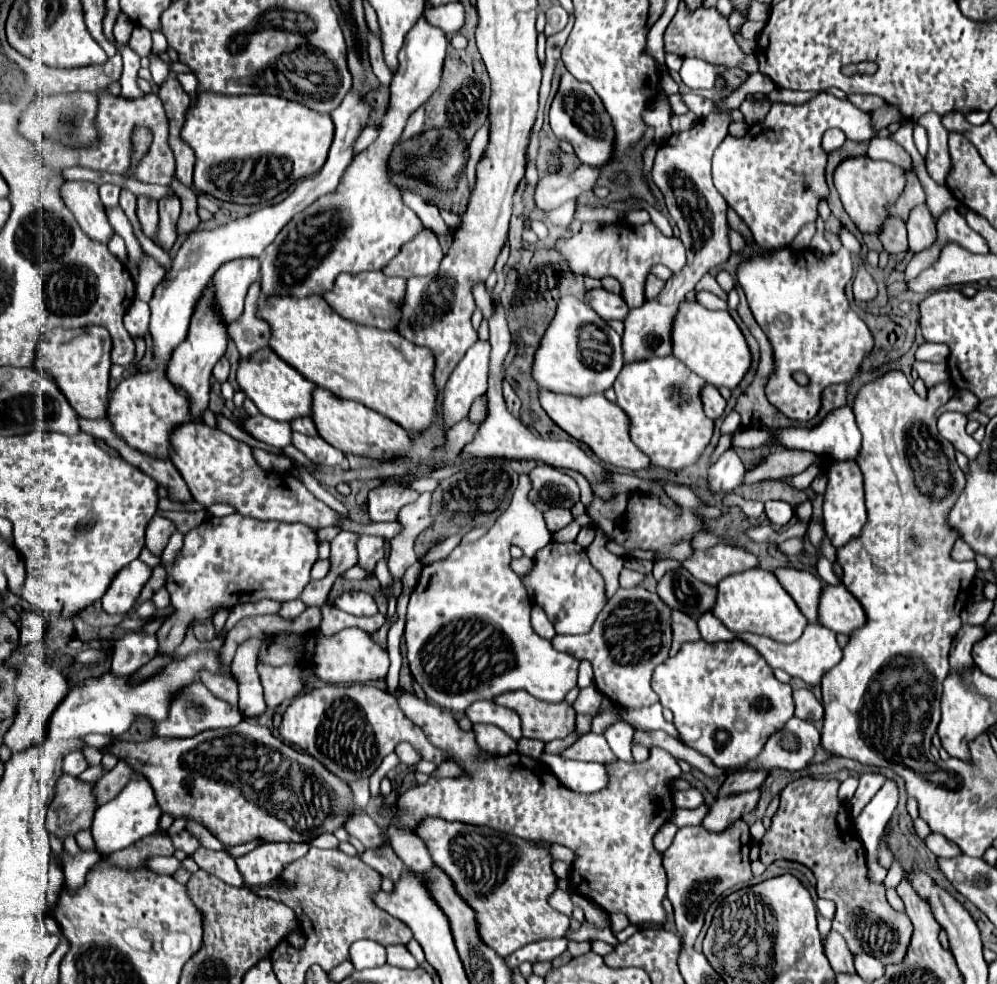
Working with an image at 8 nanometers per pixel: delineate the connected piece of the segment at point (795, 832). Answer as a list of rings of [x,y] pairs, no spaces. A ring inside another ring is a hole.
[[[801,777],[791,781],[781,791],[781,803],[771,819],[769,833],[761,839],[759,859],[771,865],[779,859],[797,861],[809,867],[817,879],[817,895],[831,899],[837,905],[833,929],[847,941],[851,953],[869,953],[883,965],[899,963],[905,957],[913,925],[905,913],[897,913],[885,899],[885,887],[867,881],[865,851],[857,839],[857,831],[849,819],[845,805],[837,797],[839,781],[823,781]],[[847,815],[847,829],[851,829],[851,845],[845,843],[839,829],[839,817]]]

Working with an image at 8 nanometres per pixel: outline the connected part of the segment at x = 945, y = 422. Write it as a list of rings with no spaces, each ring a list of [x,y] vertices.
[[[943,413],[937,419],[937,429],[941,437],[945,437],[957,451],[961,451],[963,455],[967,455],[969,461],[973,461],[973,457],[977,457],[977,453],[981,451],[981,445],[965,433],[965,423],[967,417],[963,413]]]

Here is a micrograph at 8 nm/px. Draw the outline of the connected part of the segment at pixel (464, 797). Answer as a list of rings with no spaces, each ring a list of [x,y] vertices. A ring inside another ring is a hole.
[[[403,691],[399,707],[423,729],[435,747],[445,749],[457,763],[469,769],[471,775],[457,779],[429,779],[425,785],[407,789],[397,799],[397,817],[387,829],[393,849],[389,845],[367,849],[361,855],[367,865],[385,877],[391,877],[391,881],[399,879],[403,867],[427,873],[435,863],[429,857],[425,841],[421,841],[415,831],[425,817],[487,825],[523,839],[543,839],[569,847],[577,855],[569,879],[573,893],[585,895],[609,915],[625,913],[631,923],[665,923],[667,915],[661,901],[667,891],[667,873],[661,865],[661,853],[653,847],[653,835],[673,815],[667,781],[681,775],[675,757],[653,747],[649,759],[643,763],[613,763],[613,767],[609,767],[611,783],[607,789],[589,795],[573,793],[537,759],[519,753],[489,757],[485,761],[477,759],[481,749],[477,747],[473,731],[463,731],[451,711],[421,701],[407,691]],[[387,855],[391,857],[389,863]]]

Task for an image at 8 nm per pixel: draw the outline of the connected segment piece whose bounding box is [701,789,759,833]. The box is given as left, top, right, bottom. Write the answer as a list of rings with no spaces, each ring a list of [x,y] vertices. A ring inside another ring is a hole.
[[[759,789],[741,793],[741,795],[731,795],[731,797],[721,797],[715,801],[709,809],[709,813],[703,819],[703,827],[709,829],[711,833],[723,833],[727,825],[735,823],[737,819],[743,817],[743,813],[749,813],[755,809],[759,801]]]

